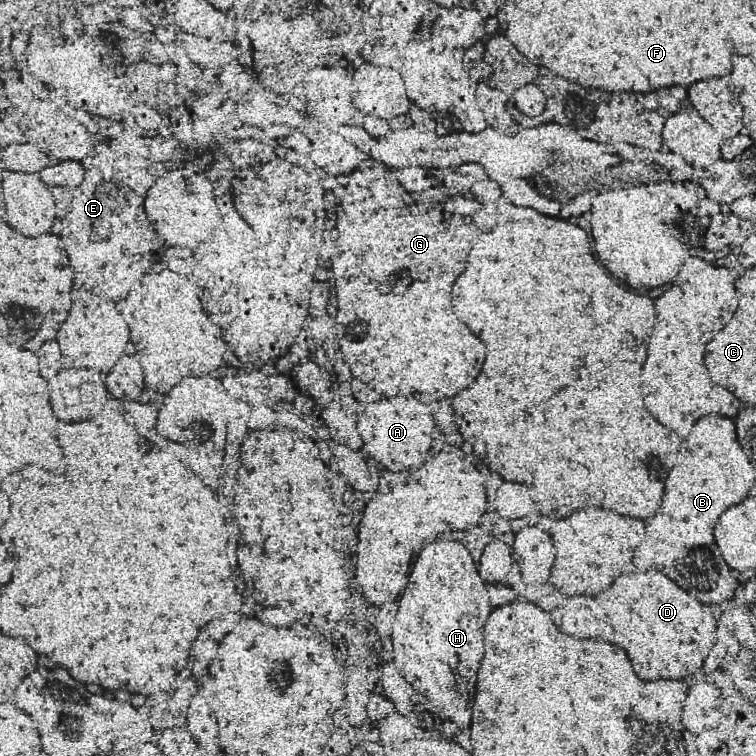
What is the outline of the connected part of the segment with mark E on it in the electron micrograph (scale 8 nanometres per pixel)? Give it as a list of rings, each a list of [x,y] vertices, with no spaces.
[[[122,132],[118,138],[108,140],[92,146],[92,152],[84,156],[82,166],[86,170],[86,176],[78,188],[72,190],[72,208],[62,220],[60,240],[62,240],[62,254],[66,256],[72,284],[78,290],[92,292],[100,298],[106,298],[110,302],[124,300],[130,292],[130,288],[140,280],[142,268],[146,266],[146,272],[150,272],[150,264],[156,260],[160,252],[160,242],[154,236],[154,232],[148,228],[144,220],[144,196],[150,188],[150,184],[166,172],[166,158],[172,156],[176,150],[178,140],[174,136],[170,138],[136,138],[128,132]]]

